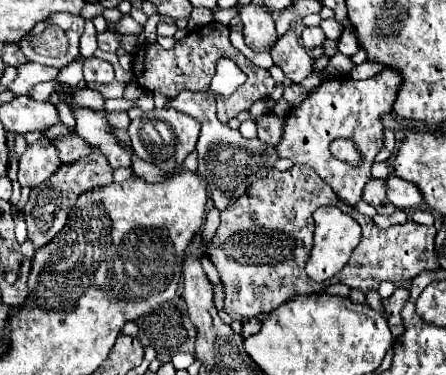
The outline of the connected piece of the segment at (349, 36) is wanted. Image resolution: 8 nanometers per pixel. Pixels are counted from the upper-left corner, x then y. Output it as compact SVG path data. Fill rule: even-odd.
M346 27L346 29L342 31L342 37L338 39L338 49L346 56L352 56L358 52L360 47L356 34L352 28Z

